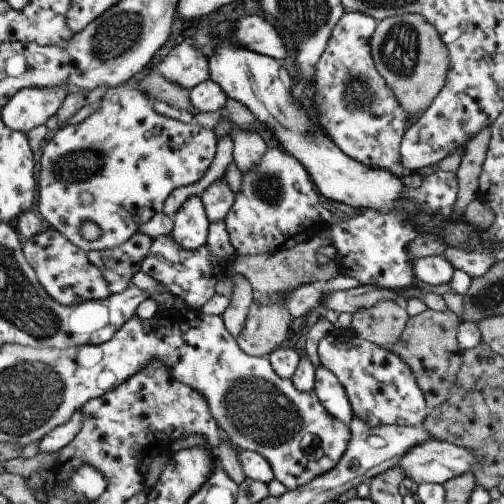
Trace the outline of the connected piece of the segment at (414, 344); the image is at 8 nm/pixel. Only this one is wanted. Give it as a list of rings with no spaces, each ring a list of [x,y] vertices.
[[[428,309],[410,317],[402,335],[386,347],[412,368],[429,410],[448,400],[448,394],[456,382],[461,366],[462,351],[457,342],[457,329],[461,322],[461,318],[450,310],[437,312]]]

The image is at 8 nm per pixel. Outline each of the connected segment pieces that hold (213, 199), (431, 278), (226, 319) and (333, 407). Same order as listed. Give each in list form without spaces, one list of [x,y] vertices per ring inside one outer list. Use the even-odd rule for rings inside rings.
[[[223,178],[208,186],[201,200],[209,222],[222,222],[235,202],[235,194]]]
[[[441,255],[416,258],[415,262],[412,262],[412,268],[415,268],[416,278],[420,283],[428,286],[450,284],[455,272],[448,258]]]
[[[236,273],[231,276],[234,280],[234,292],[230,297],[230,306],[221,316],[226,329],[236,339],[248,318],[253,291],[250,282],[242,274]]]
[[[320,365],[315,369],[315,382],[314,393],[320,400],[320,404],[334,418],[338,418],[350,428],[353,418],[351,405],[338,378],[330,373],[328,368]]]

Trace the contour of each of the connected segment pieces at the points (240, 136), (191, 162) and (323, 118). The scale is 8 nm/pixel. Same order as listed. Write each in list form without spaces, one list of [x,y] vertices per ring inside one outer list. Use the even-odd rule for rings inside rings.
[[[237,125],[230,130],[233,146],[233,162],[236,163],[242,174],[256,168],[256,164],[264,158],[268,146],[260,134],[256,132],[244,132]]]
[[[133,80],[128,83],[123,83],[118,87],[111,87],[100,99],[98,108],[96,108],[86,120],[76,125],[67,124],[60,127],[56,134],[54,134],[54,138],[48,137],[47,141],[44,150],[42,150],[42,158],[40,158],[40,174],[38,174],[37,188],[38,212],[40,212],[40,216],[42,216],[47,227],[58,230],[58,232],[64,234],[64,237],[68,238],[72,244],[88,253],[90,250],[102,251],[117,249],[120,247],[120,244],[124,244],[128,238],[132,238],[136,232],[139,232],[140,226],[146,224],[155,214],[163,212],[164,202],[166,202],[166,198],[168,198],[174,190],[198,183],[200,178],[203,178],[204,174],[206,174],[206,170],[210,169],[214,161],[217,137],[214,129],[209,130],[208,128],[204,128],[204,126],[199,126],[195,122],[182,123],[181,121],[166,118],[166,116],[160,116],[160,114],[155,113],[151,97],[148,96],[144,90],[140,90],[140,86],[137,86],[135,80]],[[82,192],[88,192],[94,200],[92,200],[90,204],[84,204],[84,202],[80,200]],[[86,220],[96,222],[101,229],[100,237],[94,242],[79,237],[79,226],[82,222],[86,222]]]
[[[344,12],[316,64],[312,82],[316,88],[314,106],[318,110],[318,126],[328,132],[327,136],[346,156],[364,166],[384,168],[400,178],[405,176],[400,166],[400,144],[411,120],[372,60],[370,38],[378,23],[362,12]]]

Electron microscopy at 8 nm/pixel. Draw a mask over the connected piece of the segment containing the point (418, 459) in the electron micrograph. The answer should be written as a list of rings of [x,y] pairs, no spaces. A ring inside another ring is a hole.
[[[434,438],[412,446],[400,460],[407,483],[413,487],[421,483],[446,483],[471,472],[476,464],[472,450]]]

